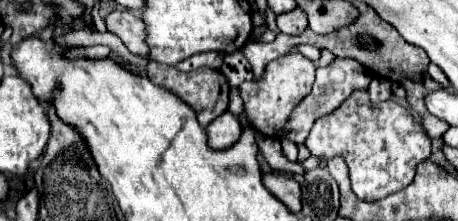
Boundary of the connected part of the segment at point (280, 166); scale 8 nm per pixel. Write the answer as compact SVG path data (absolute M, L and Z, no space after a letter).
M254 130L254 136L256 136L258 148L260 148L264 160L266 160L272 168L284 172L304 174L305 169L302 165L298 162L288 162L288 160L284 158L282 146L278 138L268 138L268 136L264 136L264 134L260 134L260 132L256 132L256 130Z

